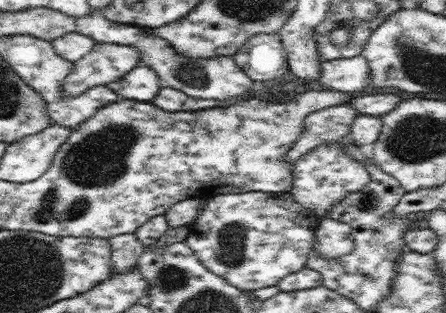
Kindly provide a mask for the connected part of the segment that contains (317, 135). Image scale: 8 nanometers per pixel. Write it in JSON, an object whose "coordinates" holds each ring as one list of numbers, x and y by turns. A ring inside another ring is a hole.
{"coordinates":[[343,103,310,113,303,121,298,141,286,154,290,163,296,163,320,143,332,143,349,136,349,130,359,113,354,104]]}

